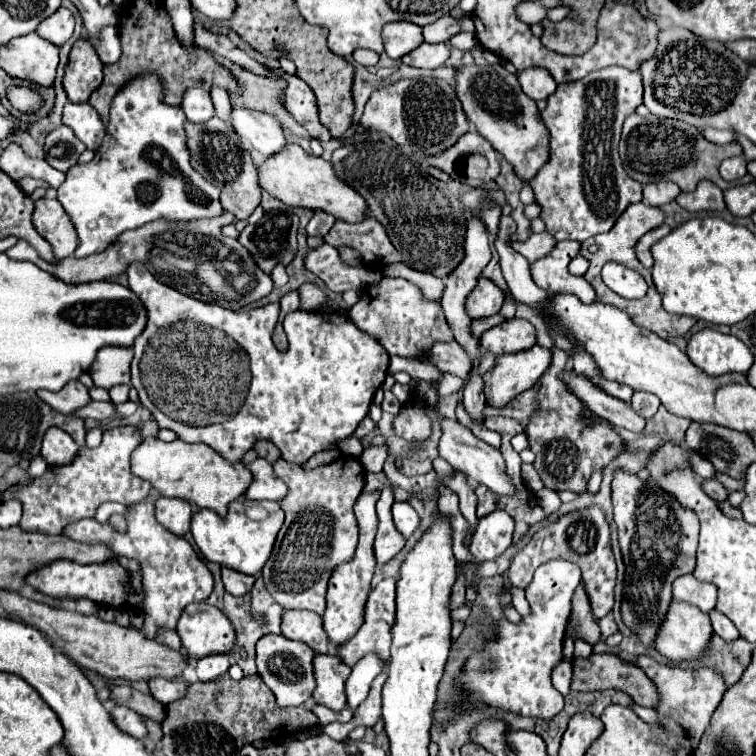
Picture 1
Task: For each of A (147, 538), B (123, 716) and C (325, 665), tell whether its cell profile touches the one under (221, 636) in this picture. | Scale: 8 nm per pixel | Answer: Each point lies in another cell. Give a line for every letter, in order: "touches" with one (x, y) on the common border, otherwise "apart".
A: touches (185, 608)
B: apart
C: apart

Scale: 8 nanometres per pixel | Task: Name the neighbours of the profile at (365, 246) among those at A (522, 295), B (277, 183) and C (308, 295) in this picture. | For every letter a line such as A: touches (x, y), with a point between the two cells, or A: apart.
A: apart
B: touches (352, 222)
C: apart

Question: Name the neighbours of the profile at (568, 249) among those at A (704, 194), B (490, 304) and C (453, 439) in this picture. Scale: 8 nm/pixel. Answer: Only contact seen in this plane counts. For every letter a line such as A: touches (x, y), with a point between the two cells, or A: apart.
A: apart
B: apart
C: apart

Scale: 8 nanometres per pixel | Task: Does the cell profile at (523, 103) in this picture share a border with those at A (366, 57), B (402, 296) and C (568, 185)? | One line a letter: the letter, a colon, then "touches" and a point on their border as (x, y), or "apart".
A: apart
B: apart
C: touches (548, 146)

